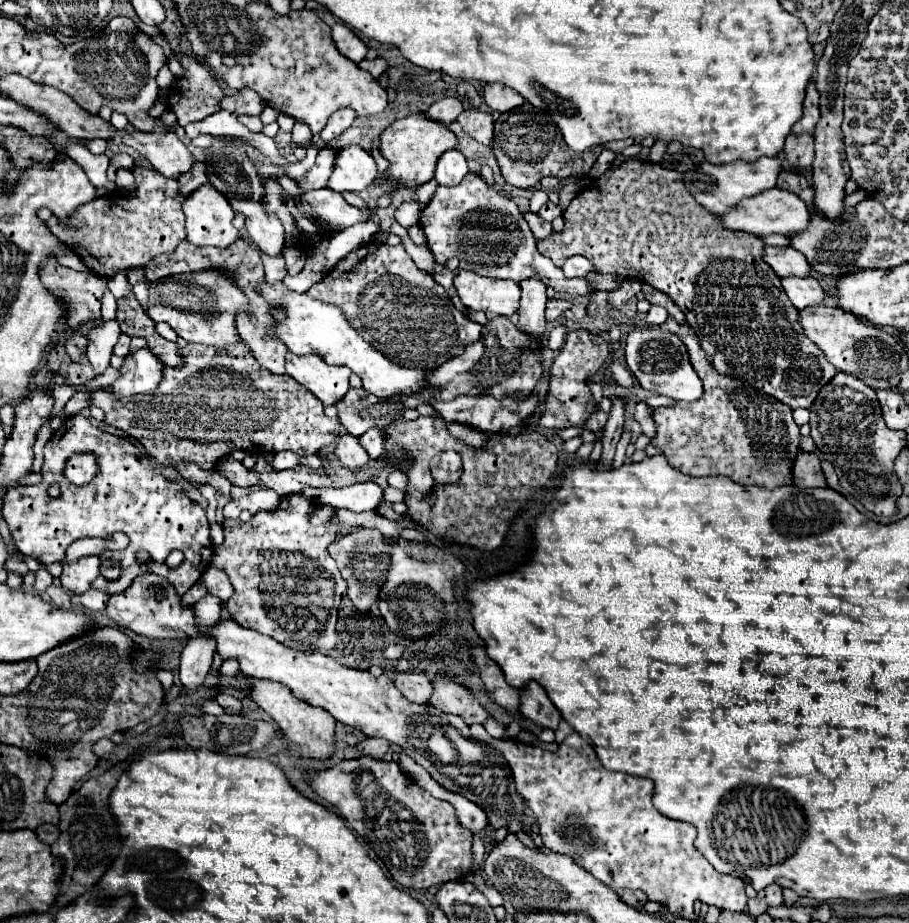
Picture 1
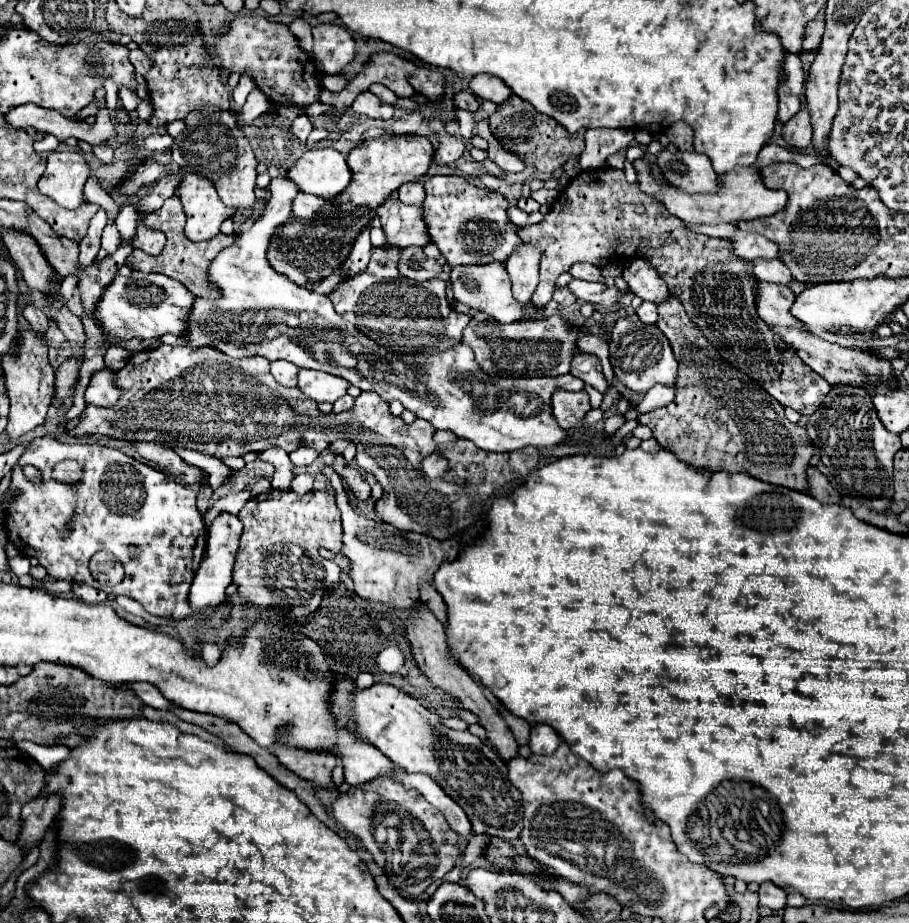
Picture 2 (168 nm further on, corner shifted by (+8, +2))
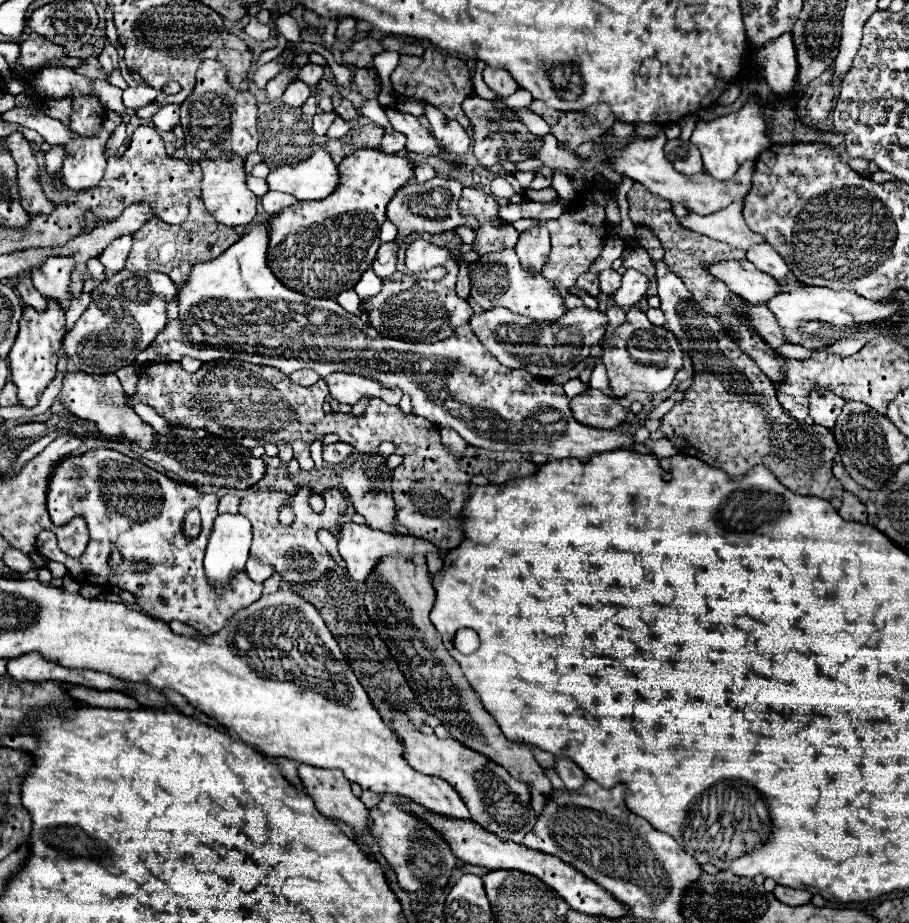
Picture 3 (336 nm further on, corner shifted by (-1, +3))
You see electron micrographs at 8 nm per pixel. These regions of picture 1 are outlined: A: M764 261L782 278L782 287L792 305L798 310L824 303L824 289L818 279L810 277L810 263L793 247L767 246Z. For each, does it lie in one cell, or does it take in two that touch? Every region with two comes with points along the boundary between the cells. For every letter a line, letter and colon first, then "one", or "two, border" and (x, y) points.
A: two, border (809, 276), (798, 277), (792, 275), (782, 278)

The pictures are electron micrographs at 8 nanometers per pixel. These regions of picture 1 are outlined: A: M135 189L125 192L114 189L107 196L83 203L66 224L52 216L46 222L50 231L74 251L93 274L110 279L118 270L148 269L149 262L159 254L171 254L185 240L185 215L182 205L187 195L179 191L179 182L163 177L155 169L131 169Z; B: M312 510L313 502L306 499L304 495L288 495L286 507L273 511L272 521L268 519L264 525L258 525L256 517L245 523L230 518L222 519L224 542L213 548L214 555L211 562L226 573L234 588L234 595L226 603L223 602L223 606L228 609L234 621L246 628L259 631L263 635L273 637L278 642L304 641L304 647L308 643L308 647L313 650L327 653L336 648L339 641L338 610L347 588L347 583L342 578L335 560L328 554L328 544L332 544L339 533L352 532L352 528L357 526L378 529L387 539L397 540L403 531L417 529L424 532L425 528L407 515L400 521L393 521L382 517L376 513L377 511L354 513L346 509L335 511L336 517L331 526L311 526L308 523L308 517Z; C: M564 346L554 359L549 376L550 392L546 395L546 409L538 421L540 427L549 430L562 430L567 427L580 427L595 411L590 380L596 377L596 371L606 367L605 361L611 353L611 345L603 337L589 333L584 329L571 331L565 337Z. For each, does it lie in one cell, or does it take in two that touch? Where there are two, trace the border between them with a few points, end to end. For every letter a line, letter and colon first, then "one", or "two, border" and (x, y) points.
A: one
B: one
C: one

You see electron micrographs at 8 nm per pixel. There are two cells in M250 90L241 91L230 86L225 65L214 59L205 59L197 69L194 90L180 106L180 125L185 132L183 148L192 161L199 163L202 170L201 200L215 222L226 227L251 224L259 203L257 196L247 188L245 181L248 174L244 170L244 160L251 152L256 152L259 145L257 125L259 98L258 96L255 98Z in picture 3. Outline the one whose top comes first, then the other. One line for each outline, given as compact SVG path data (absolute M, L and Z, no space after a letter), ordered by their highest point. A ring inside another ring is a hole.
M205 59L199 64L195 88L180 106L180 125L185 132L183 148L192 161L222 155L234 155L245 160L251 152L256 152L259 145L259 98L255 98L250 90L241 91L230 86L226 67L220 61Z
M222 155L210 158L202 158L198 161L202 170L200 185L200 197L217 224L234 227L239 224L247 226L255 218L259 199L249 188L247 188L247 175L244 170L244 159L234 155Z

